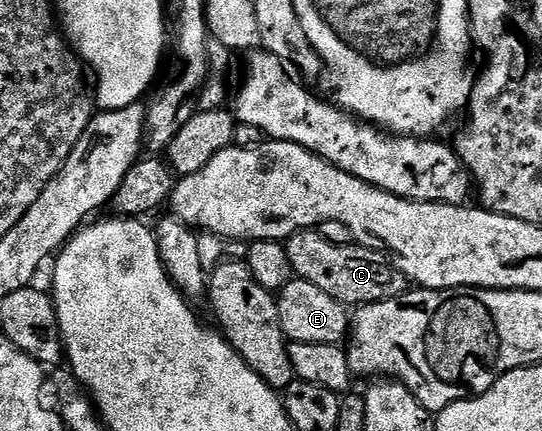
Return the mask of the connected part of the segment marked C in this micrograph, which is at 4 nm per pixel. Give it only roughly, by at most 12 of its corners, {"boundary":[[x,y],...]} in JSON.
{"boundary":[[312,229],[285,247],[294,275],[344,306],[398,298],[405,275]]}

